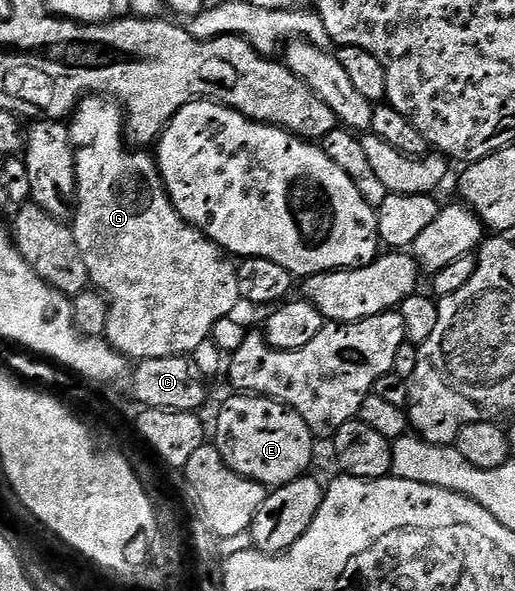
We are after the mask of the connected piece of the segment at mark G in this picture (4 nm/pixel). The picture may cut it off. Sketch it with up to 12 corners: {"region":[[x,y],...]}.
{"region":[[118,100],[69,120],[73,231],[105,333],[195,353],[241,301],[232,257],[177,214]]}

